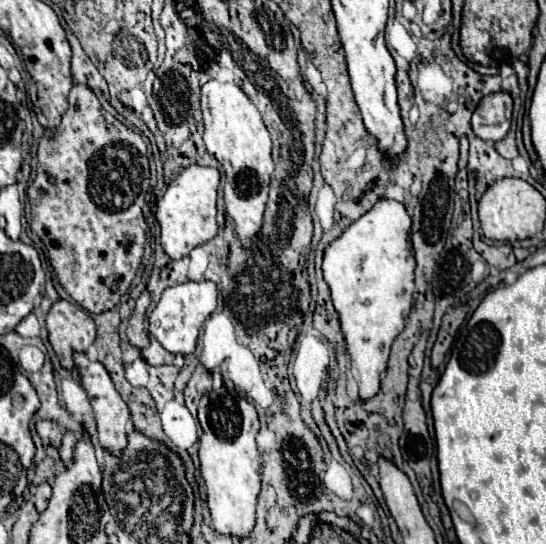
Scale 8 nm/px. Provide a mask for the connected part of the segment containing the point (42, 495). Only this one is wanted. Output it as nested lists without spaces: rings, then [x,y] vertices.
[[[42,482],[36,486],[36,494],[34,494],[34,500],[36,500],[36,510],[42,512],[50,500],[50,484],[48,482]]]

